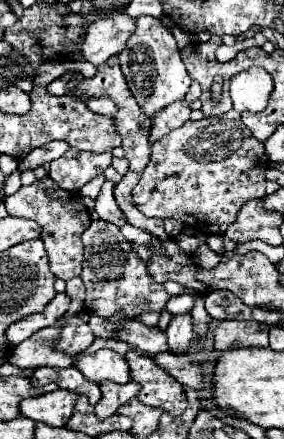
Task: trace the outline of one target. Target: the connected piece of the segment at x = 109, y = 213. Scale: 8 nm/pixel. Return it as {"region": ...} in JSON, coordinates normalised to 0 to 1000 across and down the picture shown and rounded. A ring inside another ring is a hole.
{"region":[[[370,412],[370,421],[356,426],[349,449],[335,453],[335,485],[349,490],[349,499],[384,503],[419,517],[419,472],[398,453],[398,417],[391,412]]]}

